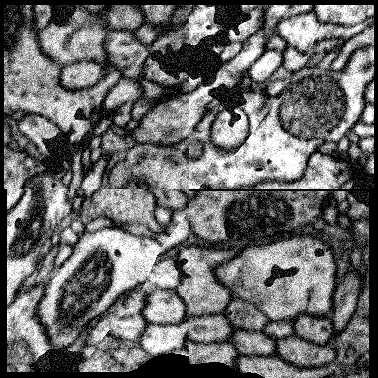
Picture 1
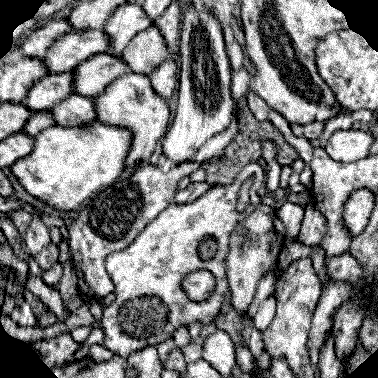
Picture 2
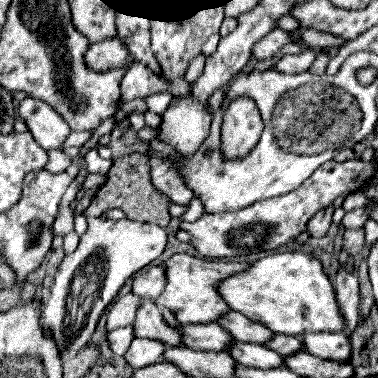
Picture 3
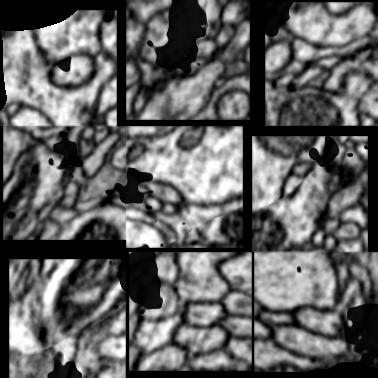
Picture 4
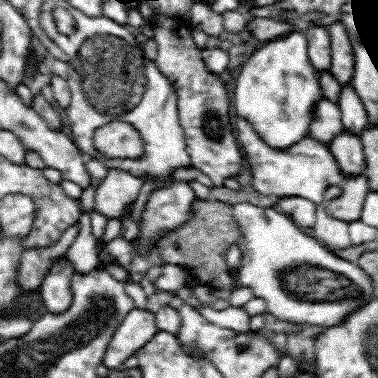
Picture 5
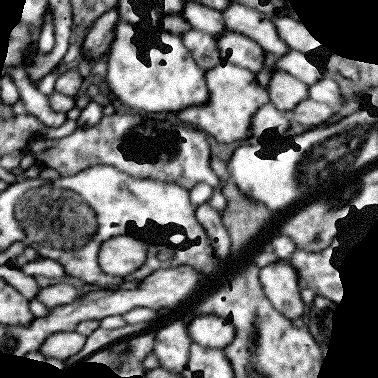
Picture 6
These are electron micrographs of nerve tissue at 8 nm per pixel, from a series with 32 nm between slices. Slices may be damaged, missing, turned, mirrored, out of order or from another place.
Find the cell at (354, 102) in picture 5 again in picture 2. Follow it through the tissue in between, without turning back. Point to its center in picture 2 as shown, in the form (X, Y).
(41, 96)

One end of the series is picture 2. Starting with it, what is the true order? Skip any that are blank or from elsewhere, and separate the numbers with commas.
2, 4, 1, 6, 3, 5

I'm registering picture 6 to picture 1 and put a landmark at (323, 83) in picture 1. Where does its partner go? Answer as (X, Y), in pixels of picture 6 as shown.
(34, 232)

